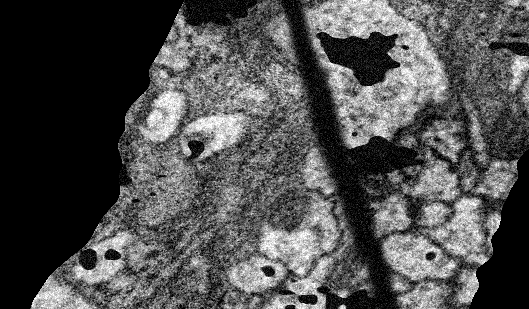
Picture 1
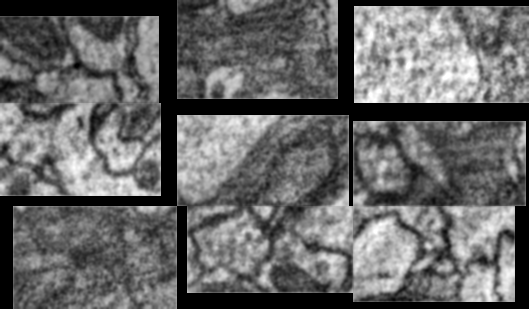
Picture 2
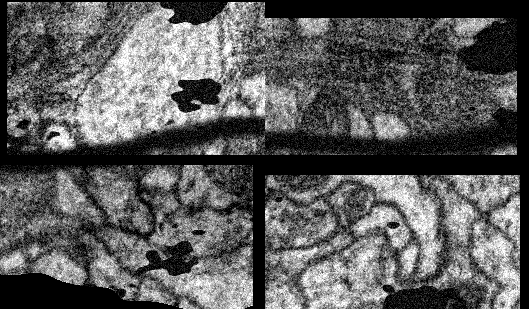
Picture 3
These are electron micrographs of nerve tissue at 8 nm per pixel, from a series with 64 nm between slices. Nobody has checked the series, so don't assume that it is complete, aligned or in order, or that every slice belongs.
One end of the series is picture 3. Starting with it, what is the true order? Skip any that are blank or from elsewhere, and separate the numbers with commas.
3, 2, 1

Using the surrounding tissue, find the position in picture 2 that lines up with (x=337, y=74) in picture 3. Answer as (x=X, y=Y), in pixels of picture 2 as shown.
(x=188, y=41)

